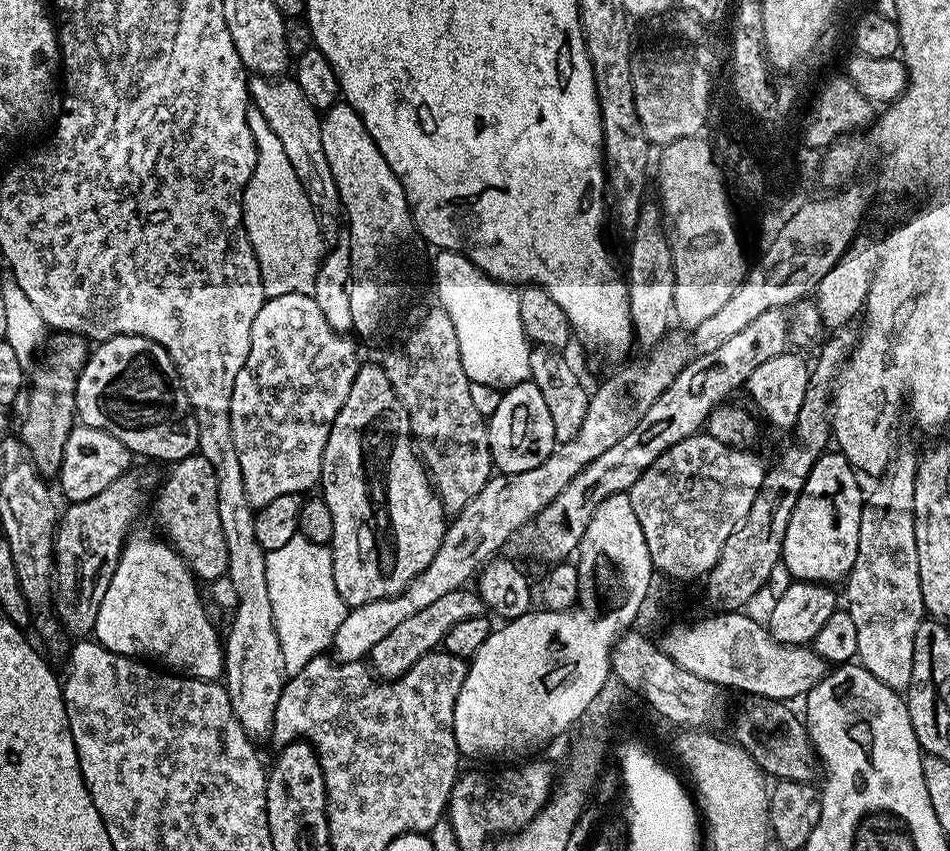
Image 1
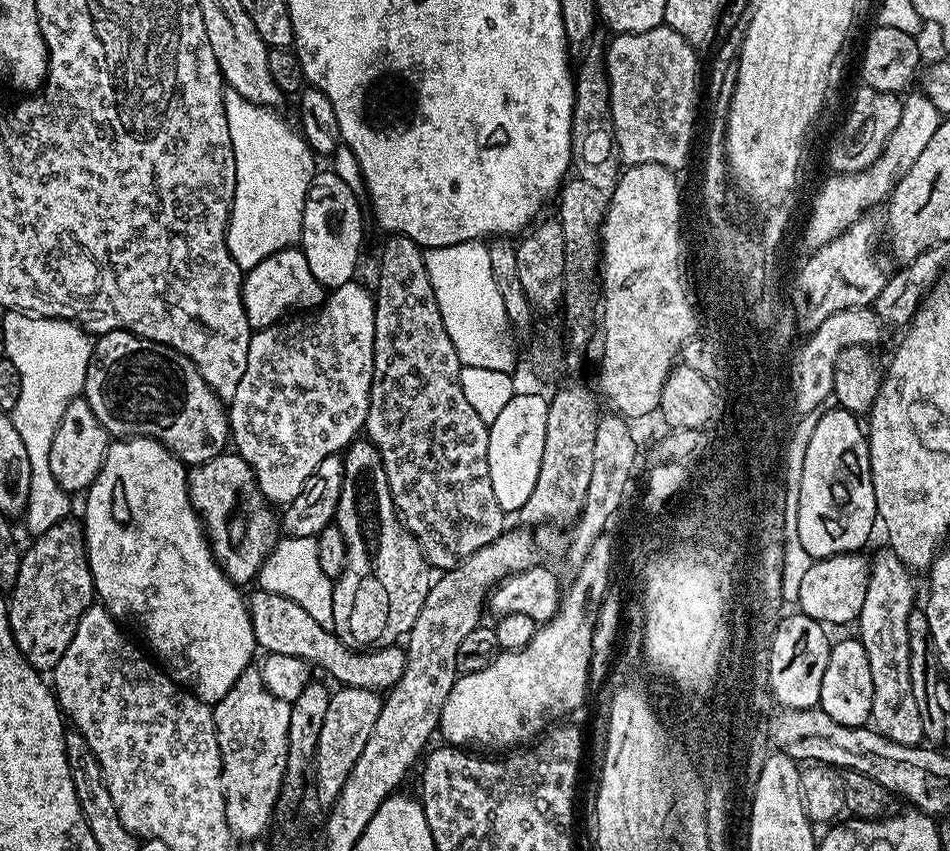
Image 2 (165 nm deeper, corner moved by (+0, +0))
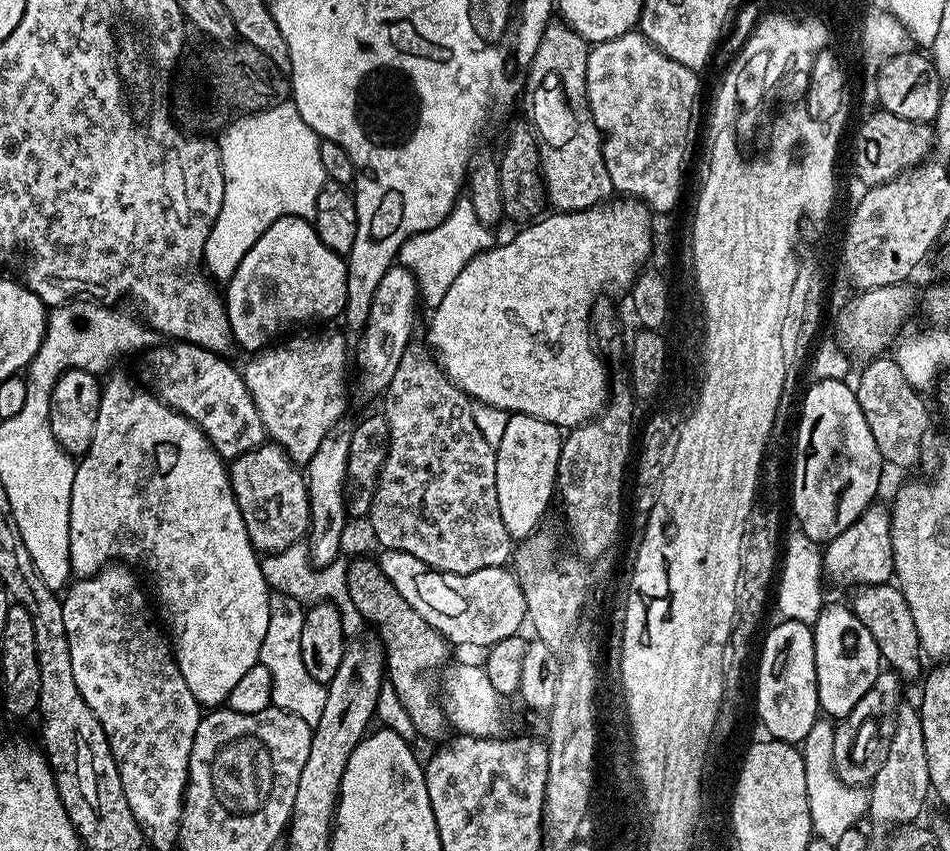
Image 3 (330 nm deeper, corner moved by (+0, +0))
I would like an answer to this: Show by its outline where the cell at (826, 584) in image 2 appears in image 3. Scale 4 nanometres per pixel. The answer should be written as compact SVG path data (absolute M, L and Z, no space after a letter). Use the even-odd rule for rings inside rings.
M880 502L869 504L867 510L838 538L827 541L822 552L824 558L825 577L836 584L852 584L863 586L866 584L887 584L893 579L892 570L892 522L890 512Z

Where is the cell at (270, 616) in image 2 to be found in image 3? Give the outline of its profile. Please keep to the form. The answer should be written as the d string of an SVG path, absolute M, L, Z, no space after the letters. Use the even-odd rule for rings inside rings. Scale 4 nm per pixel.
M272 592L270 626L266 626L266 638L262 638L260 663L265 664L272 675L272 704L315 726L318 718L322 718L328 690L325 685L314 682L302 666L302 622L305 611L305 605L299 600L281 592Z

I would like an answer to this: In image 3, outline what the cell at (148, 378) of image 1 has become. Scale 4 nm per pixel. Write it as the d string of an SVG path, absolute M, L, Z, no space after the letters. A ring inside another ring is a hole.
M168 342L165 348L156 346L147 353L144 368L148 371L151 391L163 404L193 420L204 436L225 461L237 460L242 454L265 443L266 433L258 406L246 386L239 367L224 361L218 352L211 352L197 344Z

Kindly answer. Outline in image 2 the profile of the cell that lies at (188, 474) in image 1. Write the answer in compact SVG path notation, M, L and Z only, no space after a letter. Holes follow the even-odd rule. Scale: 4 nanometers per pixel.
M225 450L206 462L188 468L188 493L194 510L200 514L212 555L222 571L237 586L257 579L264 560L278 539L278 516L262 494L254 470L235 450Z

